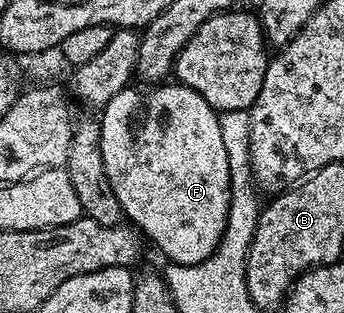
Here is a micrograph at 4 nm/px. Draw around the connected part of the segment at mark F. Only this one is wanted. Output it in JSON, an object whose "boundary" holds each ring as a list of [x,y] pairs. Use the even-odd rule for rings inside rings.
{"boundary":[[[168,84],[157,85],[160,86],[157,90],[148,90],[145,94],[139,94],[138,91],[132,90],[133,88],[125,88],[118,92],[109,103],[105,104],[98,118],[100,143],[102,144],[102,164],[106,164],[106,180],[110,180],[110,188],[114,188],[114,196],[118,196],[118,204],[122,208],[125,219],[148,242],[152,241],[169,258],[167,260],[169,263],[177,266],[193,266],[210,257],[214,248],[218,248],[218,244],[222,240],[230,212],[230,160],[226,156],[226,148],[222,144],[220,114],[213,110],[210,104],[206,104],[206,100],[202,100],[202,96],[198,96],[198,92],[194,92],[190,87],[179,84],[164,85]]]}

